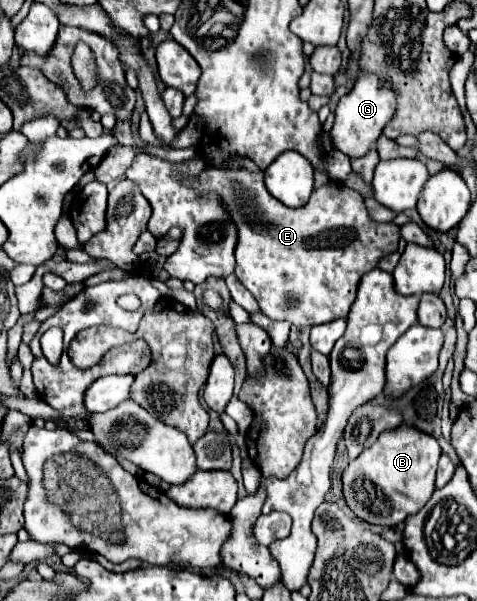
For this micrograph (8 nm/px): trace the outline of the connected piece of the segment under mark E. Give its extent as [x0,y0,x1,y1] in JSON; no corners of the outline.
[175,166,401,326]

